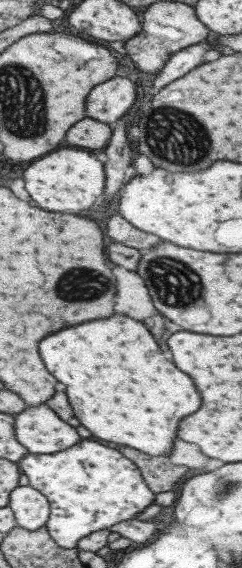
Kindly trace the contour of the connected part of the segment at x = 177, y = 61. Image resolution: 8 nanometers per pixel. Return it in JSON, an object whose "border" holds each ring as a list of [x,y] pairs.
{"border":[[[201,41],[171,54],[163,67],[155,73],[152,87],[160,90],[171,81],[183,77],[187,71],[191,71],[203,61],[205,51],[209,51],[209,45],[207,41]]]}

